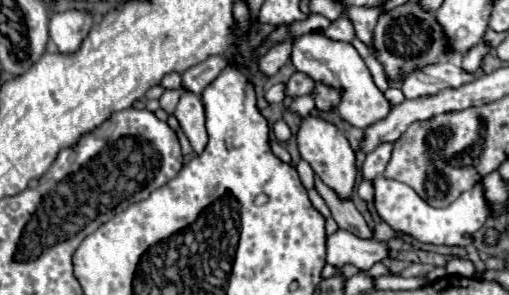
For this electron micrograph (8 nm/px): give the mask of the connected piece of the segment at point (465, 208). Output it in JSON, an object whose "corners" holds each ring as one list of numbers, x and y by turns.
{"corners":[[377,176,373,182,375,182,375,208,379,216,395,232,403,232,423,244,447,244,447,246,461,244,467,234,475,234,483,226,483,222,489,218,481,184,475,184,471,192,463,192,447,208,433,208,425,200,421,200,413,188,409,188,403,182,389,180,385,176]]}

